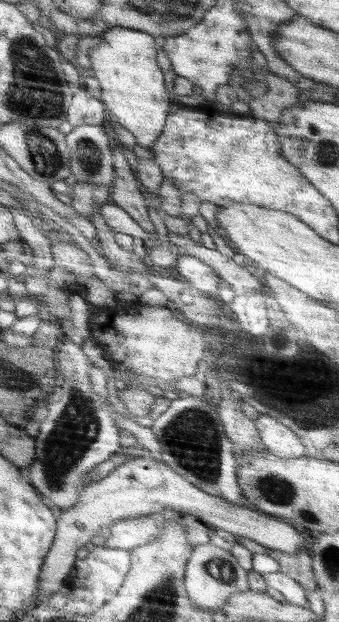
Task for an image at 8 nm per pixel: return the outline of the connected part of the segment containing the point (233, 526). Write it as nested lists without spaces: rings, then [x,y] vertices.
[[[151,456],[129,458],[125,464],[121,464],[103,480],[97,479],[85,486],[78,495],[79,500],[71,508],[62,510],[61,515],[56,519],[55,540],[41,568],[35,605],[49,598],[62,587],[63,581],[76,561],[77,550],[99,534],[103,526],[110,527],[121,519],[137,517],[141,514],[173,508],[198,516],[213,526],[221,527],[231,534],[249,538],[273,551],[289,554],[301,549],[309,549],[313,540],[309,534],[283,522],[283,519],[254,511],[242,504],[234,505],[224,498],[214,497],[199,490],[163,461],[158,461]]]

